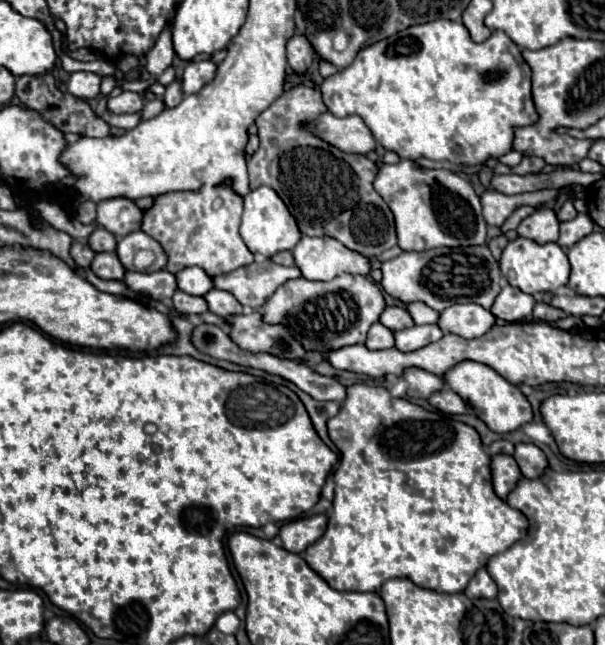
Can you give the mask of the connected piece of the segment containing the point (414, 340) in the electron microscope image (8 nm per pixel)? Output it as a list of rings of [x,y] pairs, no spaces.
[[[426,324],[426,326],[412,326],[408,330],[400,330],[394,334],[396,338],[396,348],[400,352],[412,352],[422,346],[428,346],[436,340],[440,340],[444,332],[436,324]]]

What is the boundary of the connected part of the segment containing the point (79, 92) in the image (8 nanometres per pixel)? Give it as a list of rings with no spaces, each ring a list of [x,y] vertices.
[[[74,72],[68,80],[68,92],[82,100],[96,98],[100,96],[100,82],[102,78],[92,72]]]

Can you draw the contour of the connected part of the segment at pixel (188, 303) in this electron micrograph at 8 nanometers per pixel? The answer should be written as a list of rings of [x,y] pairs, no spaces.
[[[176,290],[176,294],[172,296],[172,306],[174,306],[174,310],[178,310],[182,314],[208,312],[208,304],[202,296],[192,296],[192,294],[186,294],[182,290]]]

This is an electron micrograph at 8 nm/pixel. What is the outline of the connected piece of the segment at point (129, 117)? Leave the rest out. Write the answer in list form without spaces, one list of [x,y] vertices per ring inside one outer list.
[[[104,112],[102,116],[110,126],[116,126],[116,128],[136,128],[138,122],[140,122],[140,114],[114,114],[114,112]]]

